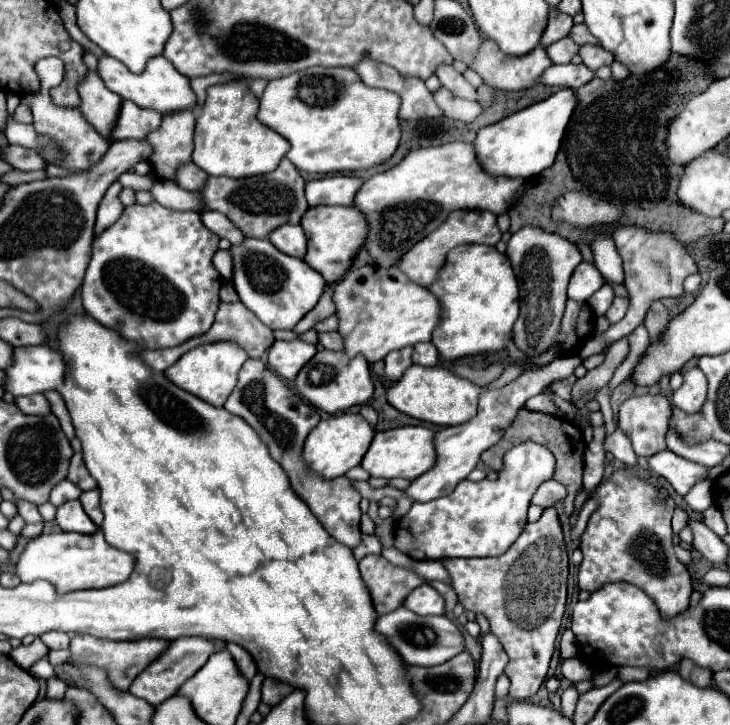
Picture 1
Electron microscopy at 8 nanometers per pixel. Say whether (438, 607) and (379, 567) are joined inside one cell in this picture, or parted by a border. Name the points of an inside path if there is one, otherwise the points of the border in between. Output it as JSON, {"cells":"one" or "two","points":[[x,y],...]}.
{"cells":"two","points":[[402,605],[402,602],[405,600],[405,597],[408,596],[408,594],[412,590],[414,590],[414,588],[417,588],[422,584],[427,584]]}

